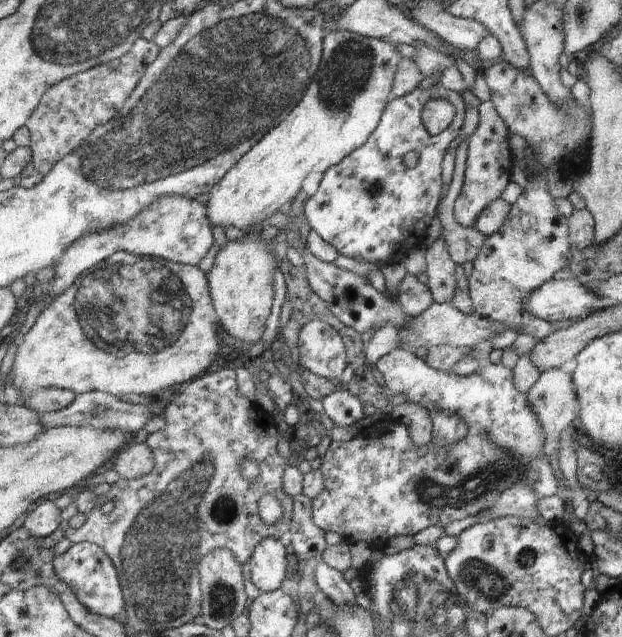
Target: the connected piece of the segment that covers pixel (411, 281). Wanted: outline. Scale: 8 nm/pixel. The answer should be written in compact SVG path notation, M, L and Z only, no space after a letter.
M407 274L399 284L398 301L412 318L423 315L436 302L428 285L413 274Z

